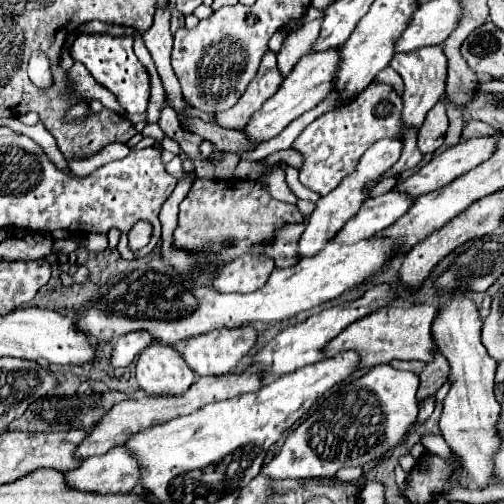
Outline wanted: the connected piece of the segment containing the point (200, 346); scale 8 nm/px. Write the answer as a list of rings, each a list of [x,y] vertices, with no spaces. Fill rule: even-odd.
[[[243,324],[239,328],[217,328],[191,338],[181,356],[185,358],[189,368],[201,376],[225,374],[225,372],[231,372],[237,366],[237,362],[255,346],[257,336],[259,336],[259,330],[255,330],[253,324]]]

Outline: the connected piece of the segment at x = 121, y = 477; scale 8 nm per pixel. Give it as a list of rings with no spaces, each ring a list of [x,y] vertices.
[[[115,446],[107,454],[87,458],[77,470],[65,472],[67,482],[79,490],[129,492],[141,482],[141,464],[125,446]]]

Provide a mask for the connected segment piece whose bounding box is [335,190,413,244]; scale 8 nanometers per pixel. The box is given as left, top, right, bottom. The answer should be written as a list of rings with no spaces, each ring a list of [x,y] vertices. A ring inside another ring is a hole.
[[[387,192],[377,198],[369,198],[363,202],[361,210],[347,222],[347,226],[337,234],[337,242],[355,244],[363,238],[371,238],[379,234],[383,228],[389,228],[397,222],[409,208],[413,206],[413,198],[405,192]]]

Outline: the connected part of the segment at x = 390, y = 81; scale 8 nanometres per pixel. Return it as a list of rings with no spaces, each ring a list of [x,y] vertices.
[[[387,66],[380,71],[374,79],[374,82],[381,82],[392,86],[400,96],[404,90],[404,83],[401,76],[399,76],[399,74],[397,74],[397,72],[395,72],[395,70],[393,70],[390,66]]]

